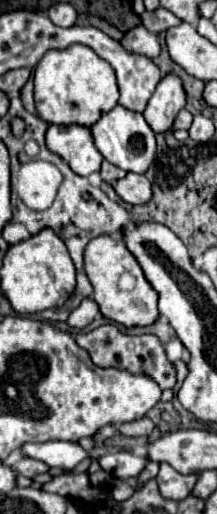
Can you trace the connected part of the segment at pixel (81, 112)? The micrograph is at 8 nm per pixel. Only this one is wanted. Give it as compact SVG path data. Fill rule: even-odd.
M72 45L66 51L48 51L34 71L34 97L36 97L36 111L46 123L54 125L86 125L92 127L102 113L110 111L118 103L118 85L114 69L100 59L90 47L86 45Z

